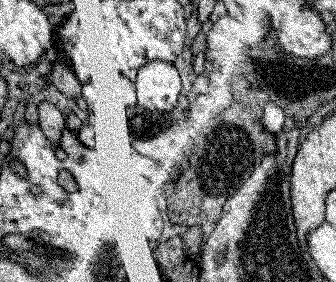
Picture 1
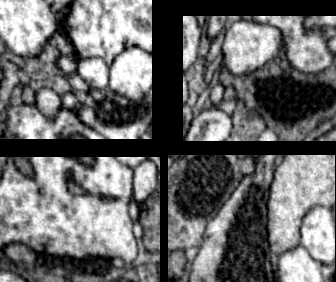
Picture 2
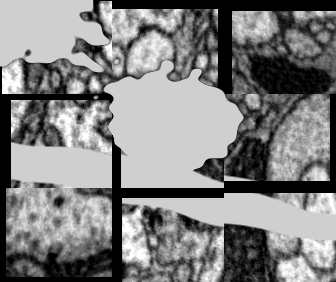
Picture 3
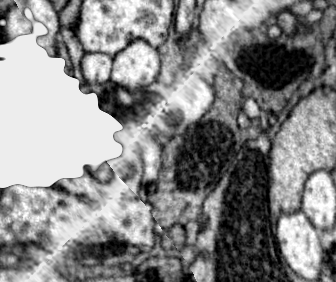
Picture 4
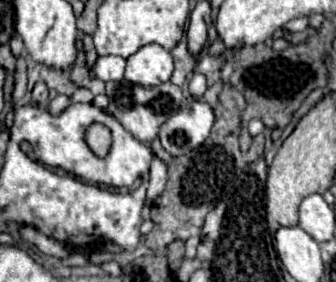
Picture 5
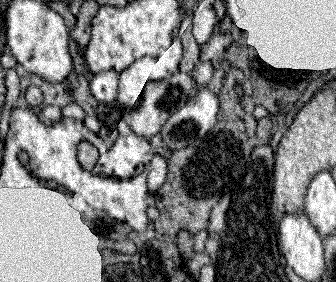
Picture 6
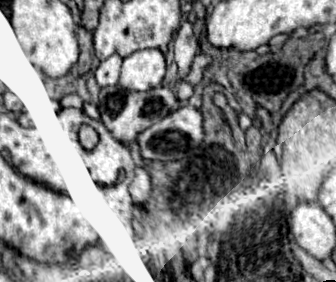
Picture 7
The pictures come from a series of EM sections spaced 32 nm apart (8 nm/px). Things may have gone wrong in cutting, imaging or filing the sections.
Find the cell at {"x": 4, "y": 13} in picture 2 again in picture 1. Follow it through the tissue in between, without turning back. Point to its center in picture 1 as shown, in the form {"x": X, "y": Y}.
{"x": 14, "y": 23}

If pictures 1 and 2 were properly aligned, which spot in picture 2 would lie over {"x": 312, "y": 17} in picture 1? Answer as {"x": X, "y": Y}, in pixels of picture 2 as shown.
{"x": 319, "y": 30}

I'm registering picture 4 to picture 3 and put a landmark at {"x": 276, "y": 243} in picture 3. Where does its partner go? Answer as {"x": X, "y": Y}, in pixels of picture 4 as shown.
{"x": 280, "y": 202}

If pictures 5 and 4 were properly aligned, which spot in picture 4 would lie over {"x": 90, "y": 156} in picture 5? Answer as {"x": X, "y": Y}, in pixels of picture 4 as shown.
{"x": 91, "y": 180}

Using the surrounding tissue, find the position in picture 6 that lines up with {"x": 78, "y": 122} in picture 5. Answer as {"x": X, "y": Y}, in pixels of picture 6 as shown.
{"x": 70, "y": 137}

